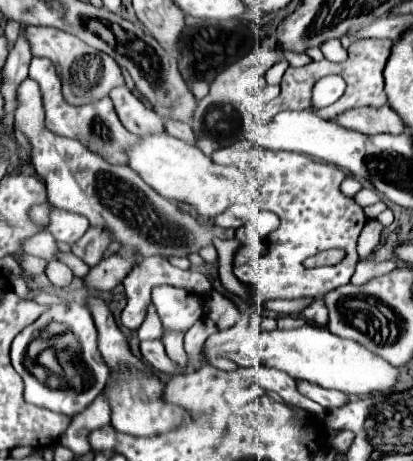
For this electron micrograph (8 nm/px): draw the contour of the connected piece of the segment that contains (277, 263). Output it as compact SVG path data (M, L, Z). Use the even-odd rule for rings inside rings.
M250 140L236 142L232 148L226 146L222 150L216 150L212 154L212 160L216 164L236 166L246 176L256 178L254 184L278 190L278 204L274 214L280 218L280 228L276 230L276 234L268 236L270 240L268 256L250 260L248 264L234 268L234 276L242 284L248 284L256 290L254 300L260 312L266 308L268 300L302 298L302 296L318 298L328 290L334 290L350 282L358 262L356 240L366 222L366 216L352 198L348 200L348 196L342 194L340 184L344 182L346 174L338 166L316 162L310 156L298 154L298 152L268 150ZM332 248L340 248L346 252L342 262L330 268L302 266L302 262L308 256L314 256L322 250L332 250Z

